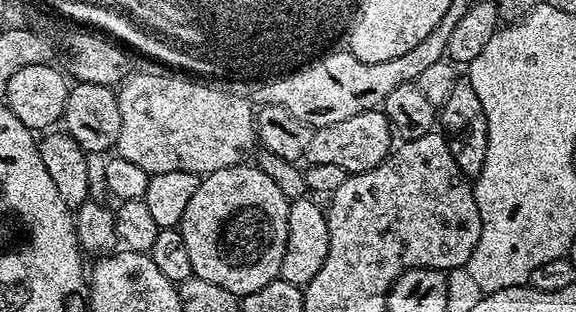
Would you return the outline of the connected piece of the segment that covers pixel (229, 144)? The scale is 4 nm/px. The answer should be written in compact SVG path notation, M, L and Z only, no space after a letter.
M133 73L120 84L117 100L121 124L119 125L119 141L115 148L116 154L120 158L139 165L139 169L143 169L149 176L182 171L204 177L219 169L238 166L244 160L241 158L249 150L252 152L259 143L254 104L252 102L249 104L241 95L232 95L229 91L208 87L205 84L208 82L194 81L181 73L169 74L173 75Z

